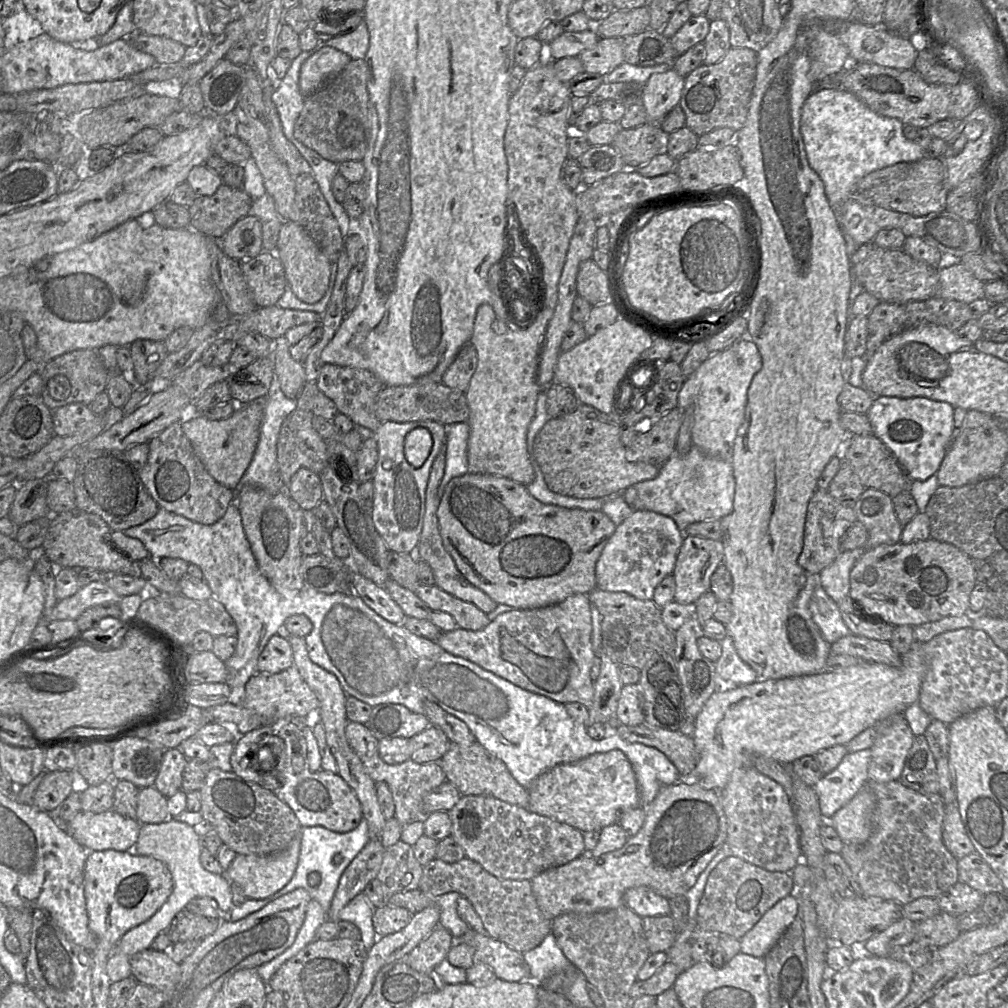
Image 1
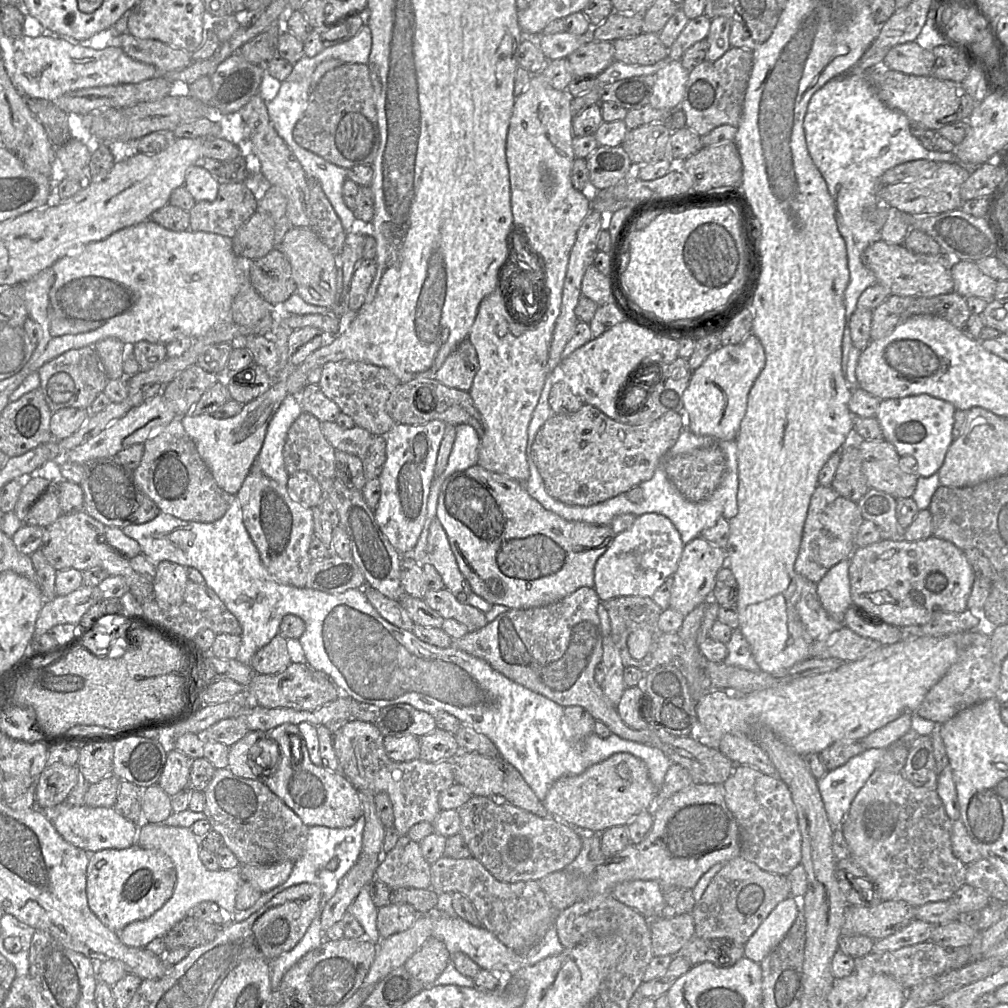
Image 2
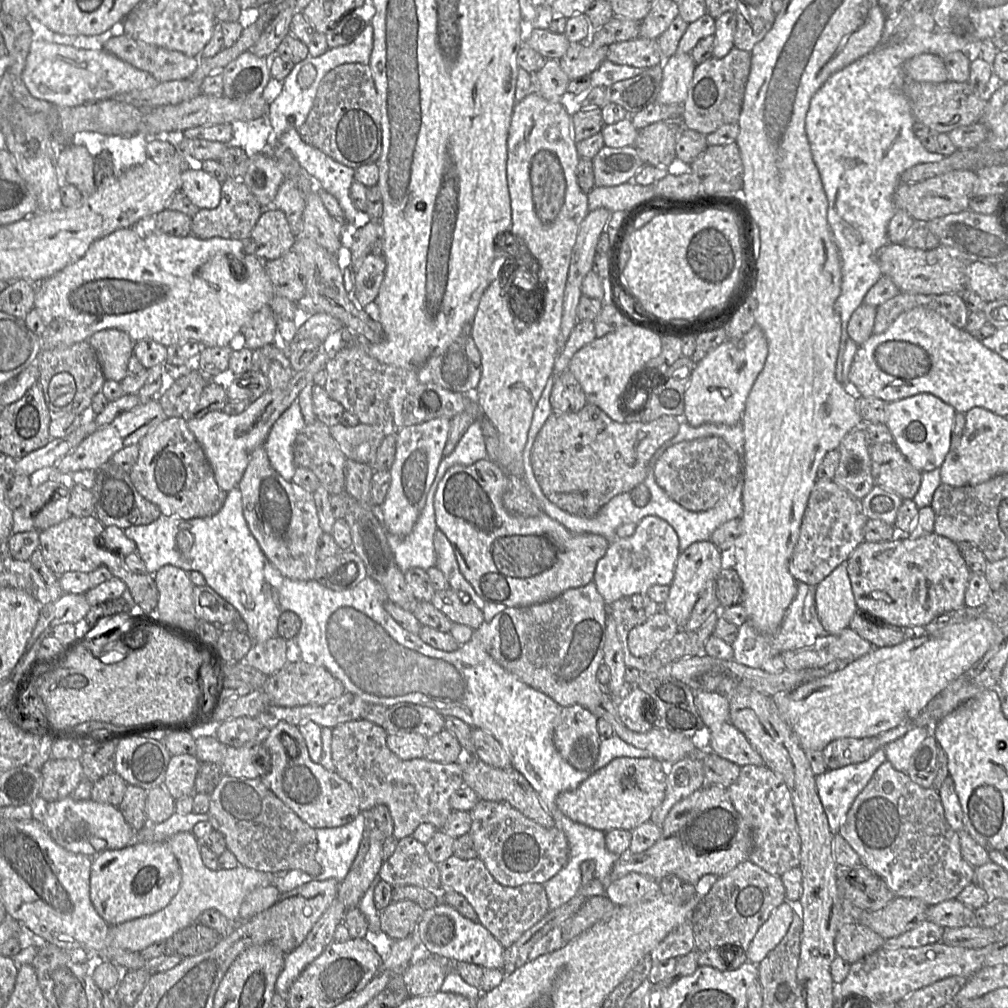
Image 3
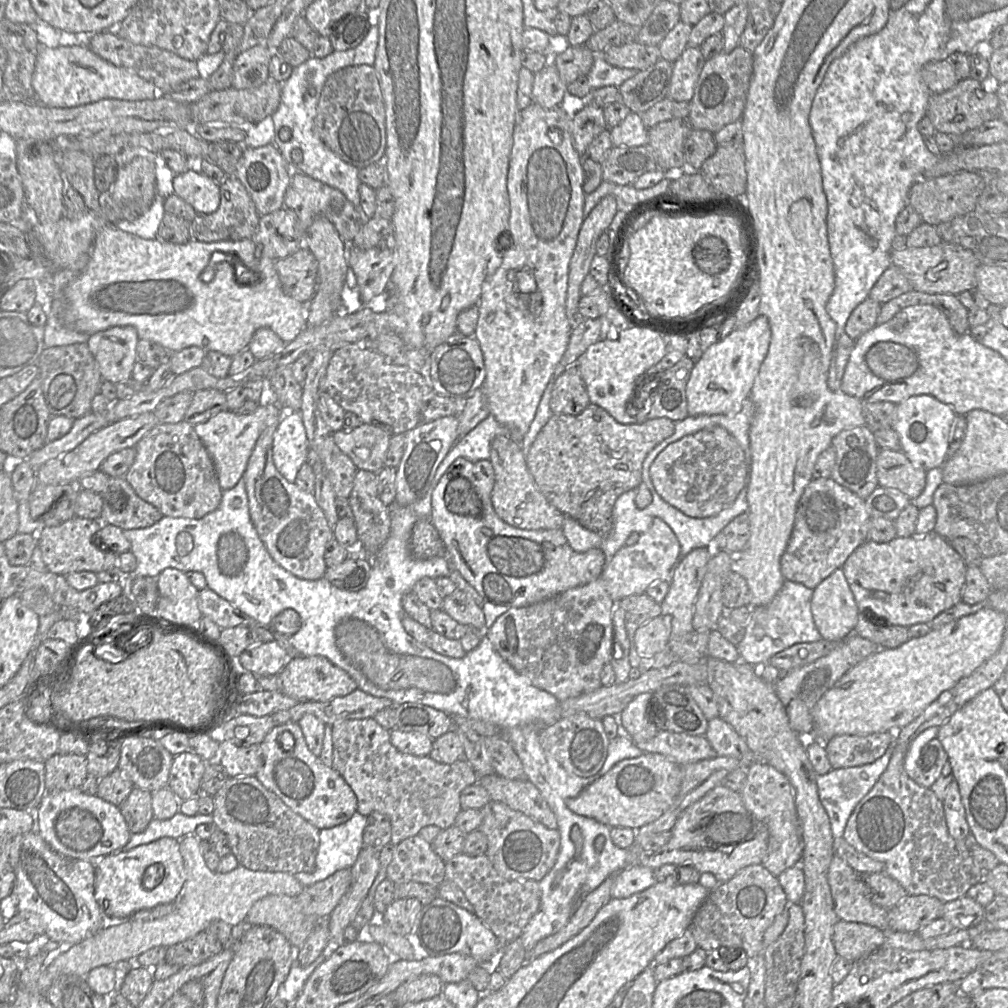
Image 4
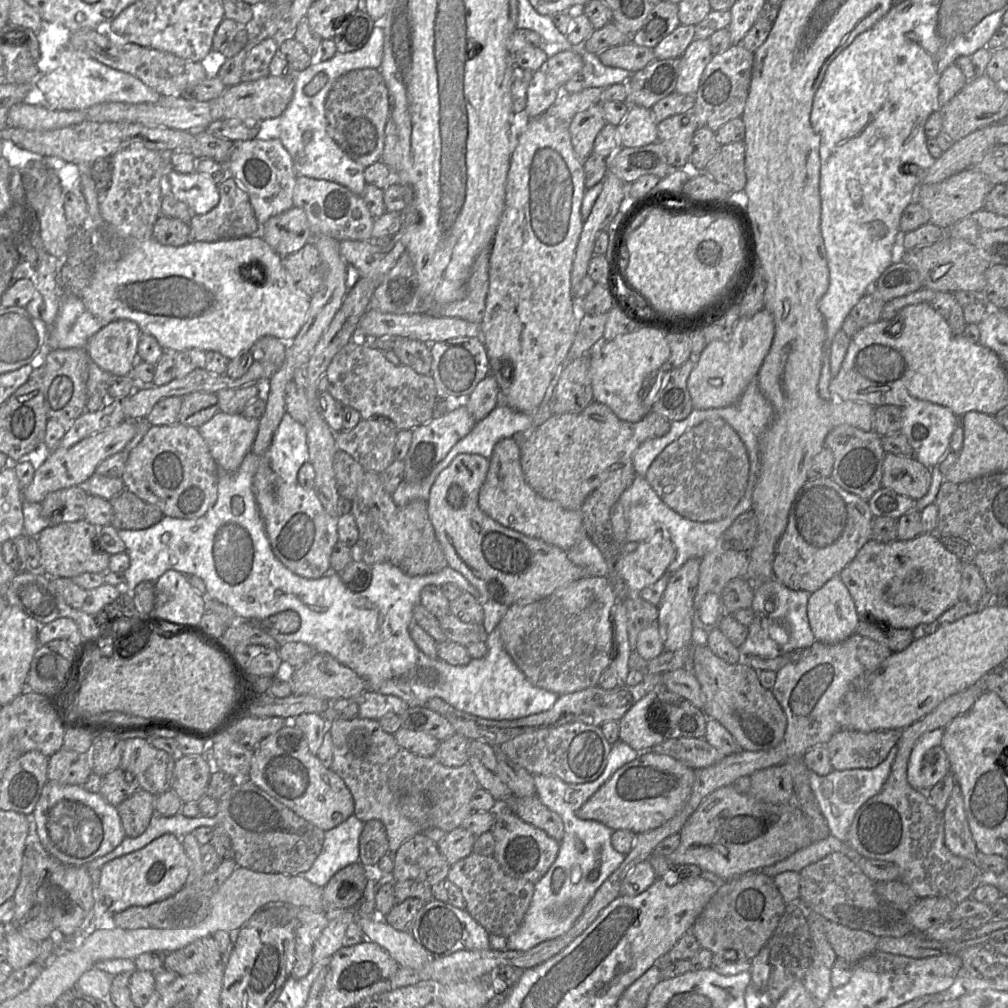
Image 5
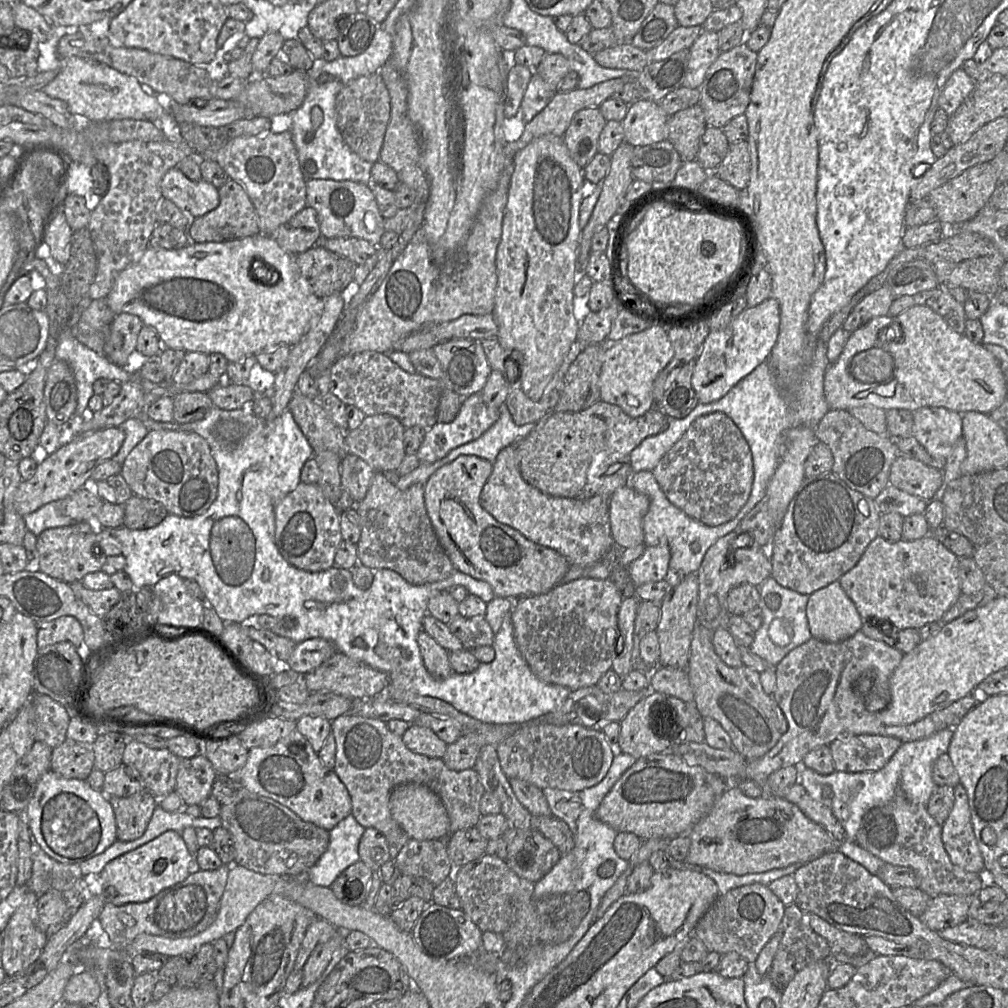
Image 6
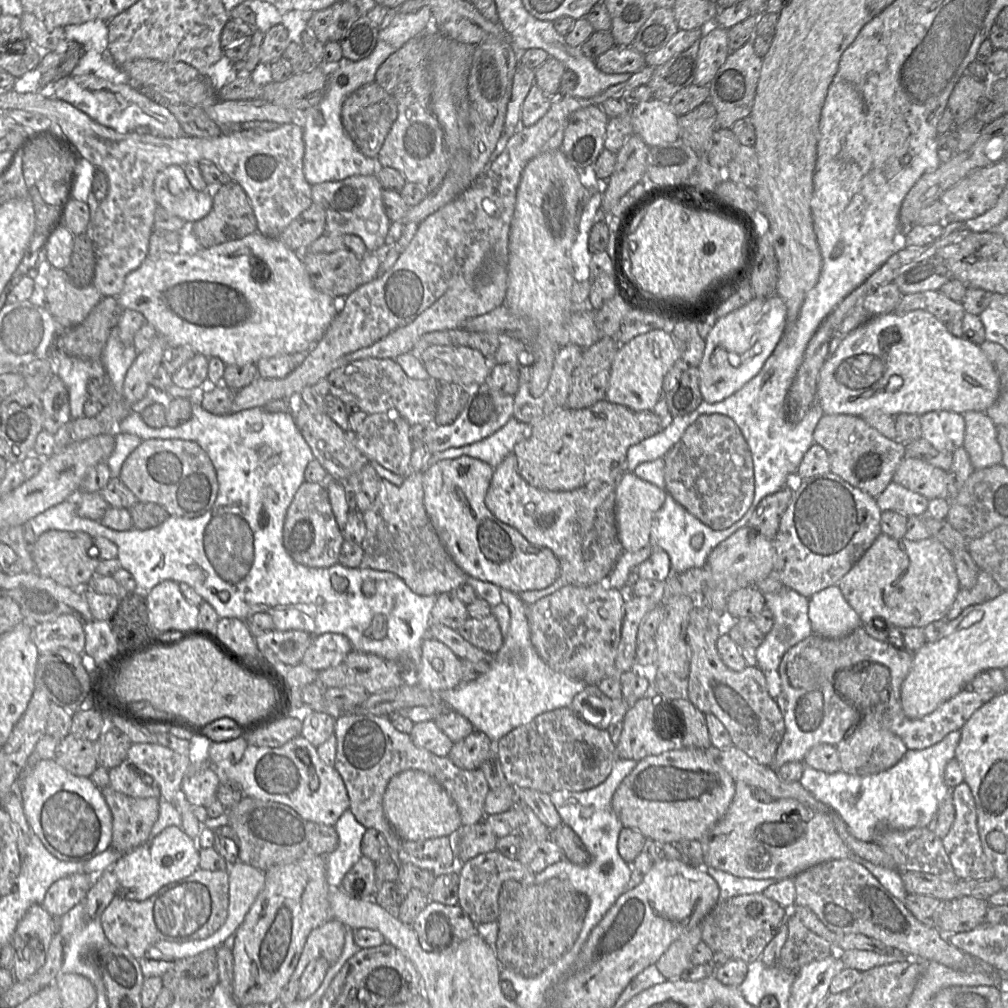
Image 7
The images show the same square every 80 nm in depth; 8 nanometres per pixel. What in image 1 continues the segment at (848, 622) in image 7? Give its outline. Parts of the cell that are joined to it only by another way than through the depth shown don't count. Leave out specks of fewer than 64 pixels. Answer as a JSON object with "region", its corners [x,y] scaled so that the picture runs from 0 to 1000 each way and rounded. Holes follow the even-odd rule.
{"region":[[[857,545],[835,547],[827,558],[811,571],[812,579],[828,598],[842,590],[843,567],[856,547]]]}

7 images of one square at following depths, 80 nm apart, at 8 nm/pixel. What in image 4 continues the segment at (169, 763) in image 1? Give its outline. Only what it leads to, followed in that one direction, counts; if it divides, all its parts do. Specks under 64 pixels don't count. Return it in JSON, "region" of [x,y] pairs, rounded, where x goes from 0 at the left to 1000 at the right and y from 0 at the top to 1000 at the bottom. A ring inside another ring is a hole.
{"region":[[[182,746],[173,750],[166,781],[178,795],[194,791],[198,788],[198,776],[203,762],[204,756],[192,747]]]}

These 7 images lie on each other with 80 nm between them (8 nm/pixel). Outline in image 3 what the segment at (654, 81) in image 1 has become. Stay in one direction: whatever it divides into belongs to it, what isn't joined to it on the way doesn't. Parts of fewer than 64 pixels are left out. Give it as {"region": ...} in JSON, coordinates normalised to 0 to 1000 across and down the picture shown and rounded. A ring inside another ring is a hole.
{"region":[[[685,53],[671,54],[657,63],[658,75],[655,91],[651,97],[655,103],[678,103],[690,67]]]}

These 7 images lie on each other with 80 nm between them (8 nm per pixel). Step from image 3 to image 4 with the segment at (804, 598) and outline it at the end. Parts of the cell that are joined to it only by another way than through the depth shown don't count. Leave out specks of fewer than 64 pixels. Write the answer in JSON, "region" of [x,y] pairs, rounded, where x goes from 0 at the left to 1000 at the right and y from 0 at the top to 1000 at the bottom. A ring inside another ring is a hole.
{"region":[[[779,574],[775,585],[762,600],[745,603],[739,620],[739,631],[731,640],[734,655],[755,662],[766,651],[787,640],[814,635],[805,607],[806,591],[806,584]]]}

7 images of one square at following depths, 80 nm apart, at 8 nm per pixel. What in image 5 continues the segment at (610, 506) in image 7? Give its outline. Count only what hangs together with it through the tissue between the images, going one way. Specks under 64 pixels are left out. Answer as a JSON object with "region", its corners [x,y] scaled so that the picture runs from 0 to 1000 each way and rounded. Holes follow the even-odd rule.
{"region":[[[499,435],[490,443],[486,464],[475,489],[476,505],[496,521],[538,536],[560,547],[583,533],[577,512],[535,492],[523,479],[516,458],[516,438]]]}

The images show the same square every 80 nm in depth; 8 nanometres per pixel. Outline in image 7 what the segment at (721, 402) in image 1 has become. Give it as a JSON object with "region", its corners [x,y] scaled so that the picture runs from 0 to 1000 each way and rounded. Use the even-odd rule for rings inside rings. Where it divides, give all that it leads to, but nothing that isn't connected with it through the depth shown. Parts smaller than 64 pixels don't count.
{"region":[[[771,293],[747,296],[740,303],[711,316],[699,336],[699,346],[692,363],[693,384],[697,398],[716,398],[744,378],[766,351],[780,326],[780,304]]]}

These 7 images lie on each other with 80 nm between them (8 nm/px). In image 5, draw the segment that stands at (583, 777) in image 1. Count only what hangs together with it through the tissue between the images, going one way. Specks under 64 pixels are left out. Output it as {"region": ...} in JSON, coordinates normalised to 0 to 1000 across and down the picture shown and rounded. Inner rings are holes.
{"region":[[[646,745],[635,749],[614,762],[571,806],[578,813],[589,813],[606,823],[624,823],[630,827],[648,823],[668,812],[683,794],[688,777],[688,764],[660,748]]]}

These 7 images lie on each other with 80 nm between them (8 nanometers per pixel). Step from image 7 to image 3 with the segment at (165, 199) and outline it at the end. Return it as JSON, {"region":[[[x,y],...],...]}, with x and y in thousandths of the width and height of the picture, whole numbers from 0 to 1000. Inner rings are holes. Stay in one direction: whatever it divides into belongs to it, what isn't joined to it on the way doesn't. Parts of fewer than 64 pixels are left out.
{"region":[[[201,168],[182,170],[179,188],[197,207],[212,207],[219,198],[219,182]]]}

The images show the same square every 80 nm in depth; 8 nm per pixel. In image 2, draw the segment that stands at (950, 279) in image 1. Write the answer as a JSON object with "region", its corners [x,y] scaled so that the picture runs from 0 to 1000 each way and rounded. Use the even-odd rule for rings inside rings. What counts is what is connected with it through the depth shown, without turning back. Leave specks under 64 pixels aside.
{"region":[[[951,259],[943,265],[946,290],[956,296],[987,297],[990,279],[975,272],[967,260]]]}

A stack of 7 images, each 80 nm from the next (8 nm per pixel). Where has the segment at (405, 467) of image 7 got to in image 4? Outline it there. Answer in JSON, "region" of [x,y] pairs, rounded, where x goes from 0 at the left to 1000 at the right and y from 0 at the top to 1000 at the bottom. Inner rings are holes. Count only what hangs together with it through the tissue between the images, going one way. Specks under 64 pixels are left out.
{"region":[[[358,420],[348,428],[329,430],[334,443],[355,465],[375,469],[382,463],[383,449],[389,431],[376,421]]]}

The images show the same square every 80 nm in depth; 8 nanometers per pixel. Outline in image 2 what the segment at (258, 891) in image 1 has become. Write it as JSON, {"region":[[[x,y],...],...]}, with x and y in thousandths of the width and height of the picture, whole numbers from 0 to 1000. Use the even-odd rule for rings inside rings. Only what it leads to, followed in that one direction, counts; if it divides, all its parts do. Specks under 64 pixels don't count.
{"region":[[[281,854],[268,858],[238,857],[236,862],[240,872],[259,886],[281,877],[289,867],[291,854]]]}

